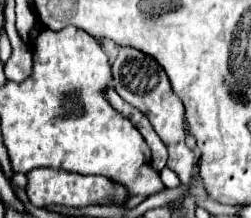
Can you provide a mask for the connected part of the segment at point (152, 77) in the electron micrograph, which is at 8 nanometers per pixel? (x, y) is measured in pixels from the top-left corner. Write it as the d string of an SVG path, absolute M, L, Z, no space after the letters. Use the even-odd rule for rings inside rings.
M120 47L120 55L112 65L112 77L114 77L116 93L126 103L130 103L132 107L136 107L138 111L144 111L144 115L148 115L148 121L152 123L154 131L160 135L160 139L168 147L168 167L172 171L176 171L182 181L192 179L196 157L192 155L192 149L186 147L184 105L172 93L172 87L170 87L170 81L168 81L164 69L150 55L130 49L130 47Z

